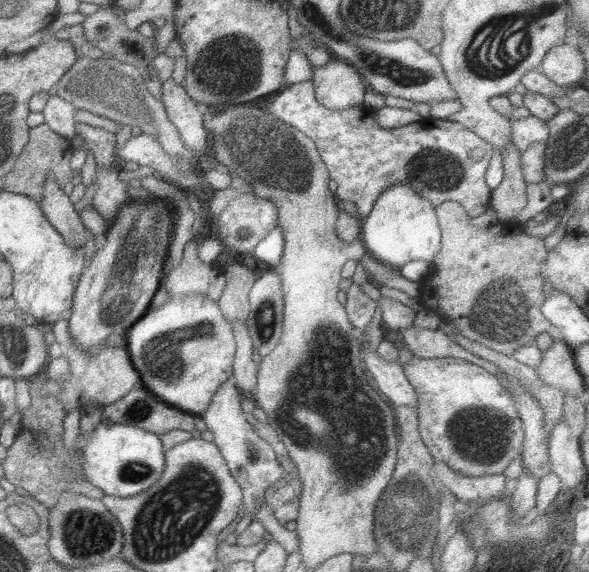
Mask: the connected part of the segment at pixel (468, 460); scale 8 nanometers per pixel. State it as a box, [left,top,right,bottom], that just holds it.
[401,356,523,476]

